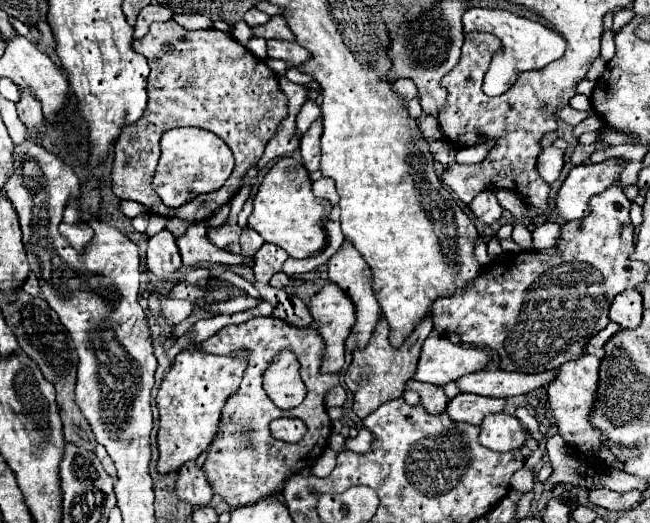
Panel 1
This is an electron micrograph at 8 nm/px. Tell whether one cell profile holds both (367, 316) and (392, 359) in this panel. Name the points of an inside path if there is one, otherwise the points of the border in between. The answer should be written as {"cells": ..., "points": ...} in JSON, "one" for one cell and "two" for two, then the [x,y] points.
{"cells":"two","points":[[352,353],[355,350],[362,350],[367,347],[382,317]]}

